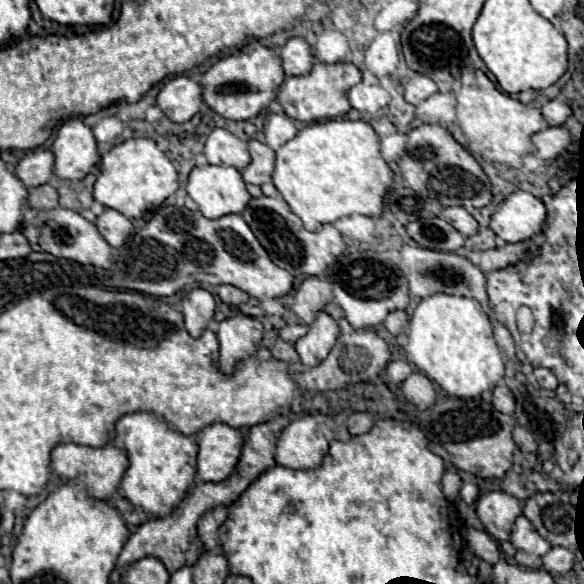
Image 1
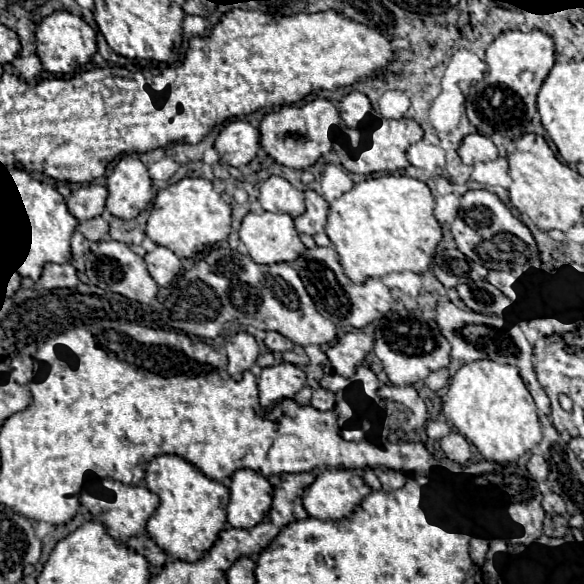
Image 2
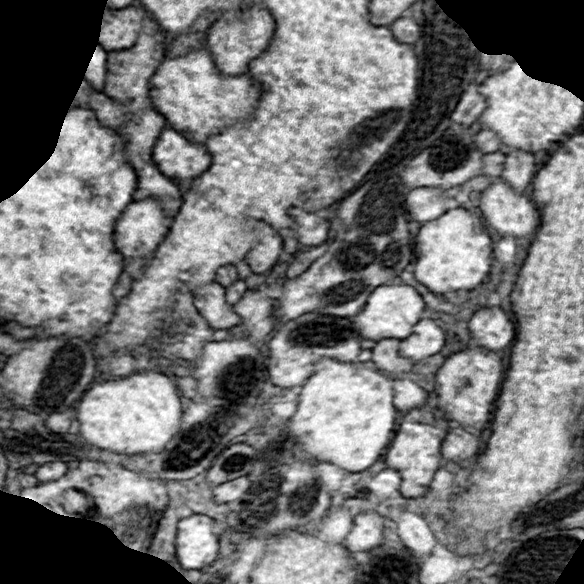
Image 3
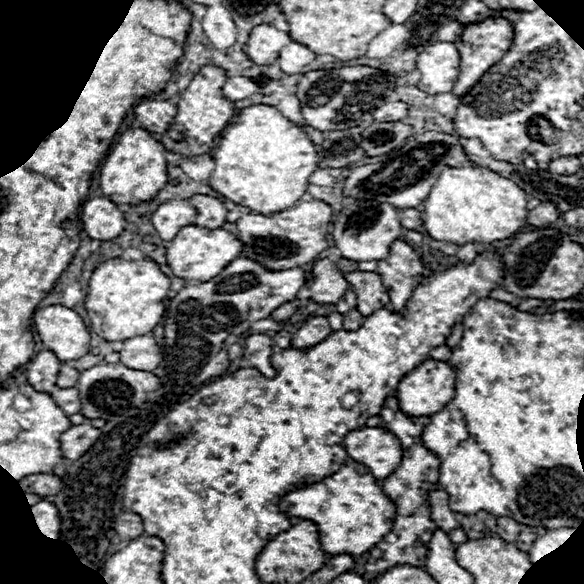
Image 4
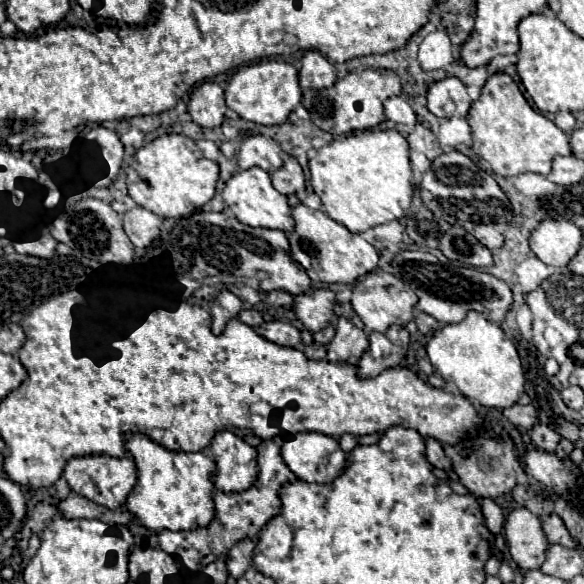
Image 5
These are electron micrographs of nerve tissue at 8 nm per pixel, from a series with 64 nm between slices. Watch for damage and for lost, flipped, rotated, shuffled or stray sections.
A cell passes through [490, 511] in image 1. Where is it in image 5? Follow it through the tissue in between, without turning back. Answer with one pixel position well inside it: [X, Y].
[526, 540]

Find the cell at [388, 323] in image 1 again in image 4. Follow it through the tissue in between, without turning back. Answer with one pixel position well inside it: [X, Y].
[411, 219]

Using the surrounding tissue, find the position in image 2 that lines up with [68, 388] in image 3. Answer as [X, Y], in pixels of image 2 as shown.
[502, 477]

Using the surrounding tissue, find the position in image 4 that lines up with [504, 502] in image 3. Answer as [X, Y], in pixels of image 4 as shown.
[127, 43]

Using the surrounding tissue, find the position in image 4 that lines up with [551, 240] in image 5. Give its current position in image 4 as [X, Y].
[436, 71]

